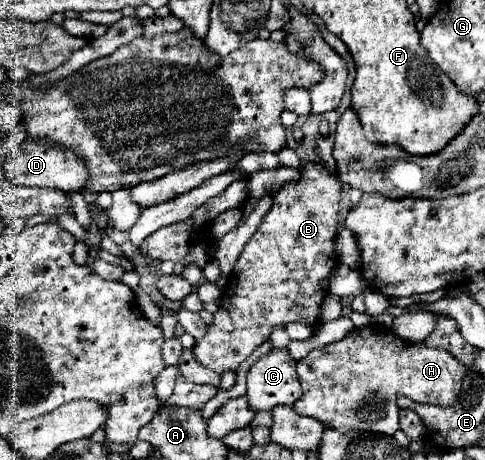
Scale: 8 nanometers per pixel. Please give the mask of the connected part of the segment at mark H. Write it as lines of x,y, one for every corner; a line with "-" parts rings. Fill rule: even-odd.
368,324
364,328
354,328
346,338
332,342
322,348
314,348
298,364
298,378
302,384
302,398
294,404
296,414
310,416
338,432
376,432
392,436
400,430
400,408
396,396
406,396
414,402
450,406
460,394
460,386
468,376
468,368
462,366
454,356
448,356
442,348
428,348
424,342
404,342
390,328

